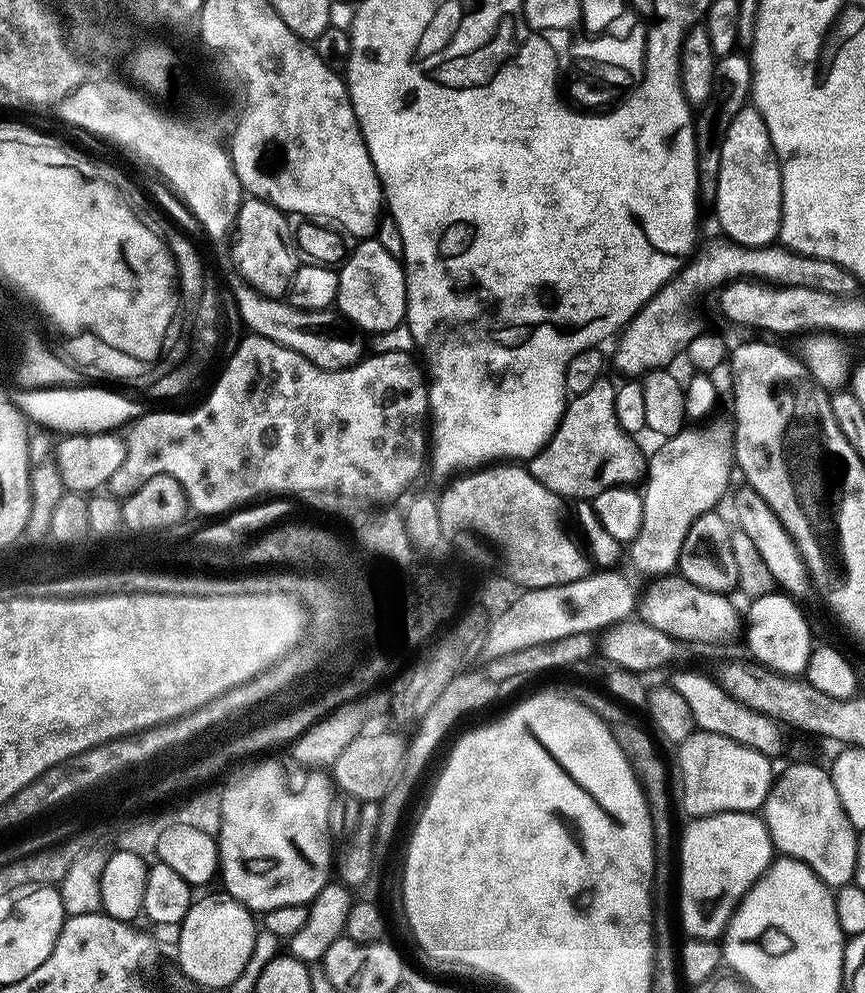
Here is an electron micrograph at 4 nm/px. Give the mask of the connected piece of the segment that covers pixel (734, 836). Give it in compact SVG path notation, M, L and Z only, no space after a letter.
M719 812L713 816L689 819L687 823L684 837L681 840L679 837L678 840L678 924L688 931L687 935L691 939L719 941L742 898L760 881L760 875L771 866L774 859L772 839L763 819L751 812Z

